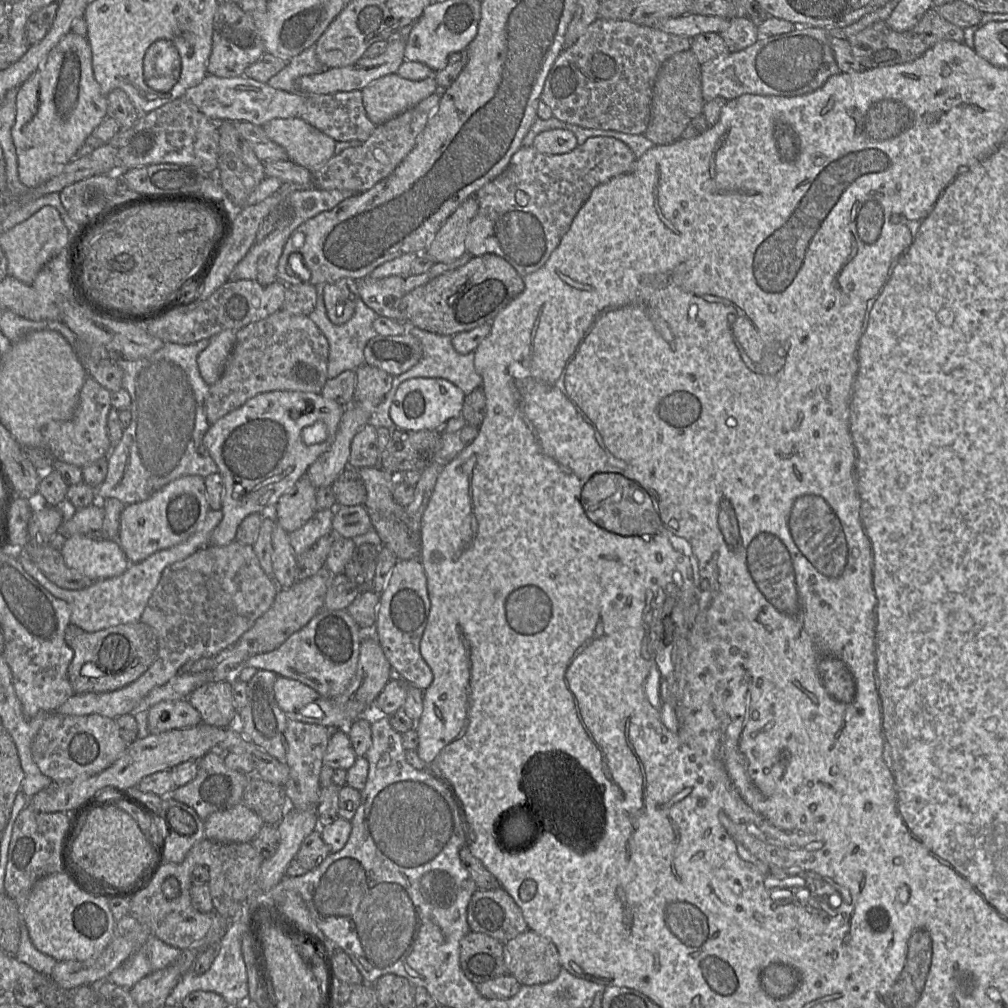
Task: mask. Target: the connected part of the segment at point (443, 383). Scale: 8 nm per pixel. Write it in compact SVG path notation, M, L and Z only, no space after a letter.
M411 378L397 389L390 407L390 417L401 430L436 430L450 419L462 415L465 393L443 378Z

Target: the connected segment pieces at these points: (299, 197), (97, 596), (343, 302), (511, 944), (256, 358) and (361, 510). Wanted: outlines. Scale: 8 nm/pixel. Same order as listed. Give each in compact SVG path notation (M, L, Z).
M310 188L287 196L264 218L256 234L254 244L234 267L229 280L252 280L262 285L277 281L278 261L291 234L308 219L322 212L330 211L352 195L355 194L340 190Z
M209 510L205 520L197 531L187 540L170 548L158 550L138 563L130 563L121 575L94 581L80 590L60 588L51 582L30 559L27 554L16 554L23 569L55 597L64 600L70 608L70 624L87 632L96 632L119 624L140 621L141 615L156 588L163 570L175 562L181 561L210 545L210 537L223 517L220 510Z
M340 279L323 286L323 298L329 320L335 325L346 323L353 315L359 298L358 281Z
M530 929L505 942L504 948L507 974L515 977L521 985L529 986L550 982L554 980L561 971L562 966L559 962L559 956L555 945L547 938L533 932Z
M279 310L268 317L248 324L236 334L235 346L220 378L211 386L205 403L210 425L244 405L249 399L266 392L299 391L320 394L327 378L329 344L316 324L306 315Z
M364 505L338 506L334 509L333 533L343 538L354 539L372 528L370 516Z

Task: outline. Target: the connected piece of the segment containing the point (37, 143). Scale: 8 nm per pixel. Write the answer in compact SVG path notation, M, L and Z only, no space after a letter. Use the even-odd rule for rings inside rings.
M69 32L50 51L40 68L18 90L15 122L11 129L16 151L18 176L28 189L59 174L77 156L90 134L107 117L107 97L102 94L92 70L92 53L85 37Z

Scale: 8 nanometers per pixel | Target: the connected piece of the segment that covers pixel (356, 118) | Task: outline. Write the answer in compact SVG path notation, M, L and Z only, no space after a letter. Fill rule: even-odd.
M360 90L306 96L304 106L300 108L299 118L330 136L336 142L352 140L365 142L377 127L366 114Z

